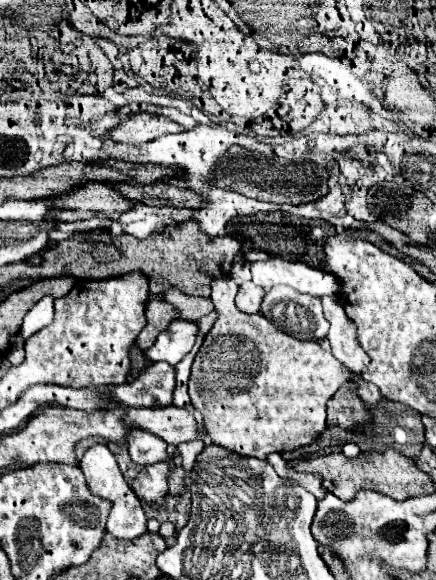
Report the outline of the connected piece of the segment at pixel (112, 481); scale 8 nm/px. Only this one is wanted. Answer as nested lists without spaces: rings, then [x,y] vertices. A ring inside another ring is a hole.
[[[106,444],[90,446],[86,450],[86,454],[82,456],[82,460],[80,460],[80,470],[84,472],[88,490],[92,494],[96,494],[100,498],[106,498],[106,500],[110,500],[114,504],[112,512],[110,512],[110,518],[108,518],[106,523],[106,531],[108,533],[116,536],[116,538],[122,538],[122,540],[132,540],[132,538],[138,538],[138,536],[146,534],[146,514],[144,514],[144,508],[142,508],[140,500],[136,498],[136,494],[132,492],[132,488],[128,486],[128,482],[124,480],[120,468],[118,468],[116,458],[108,450]]]

